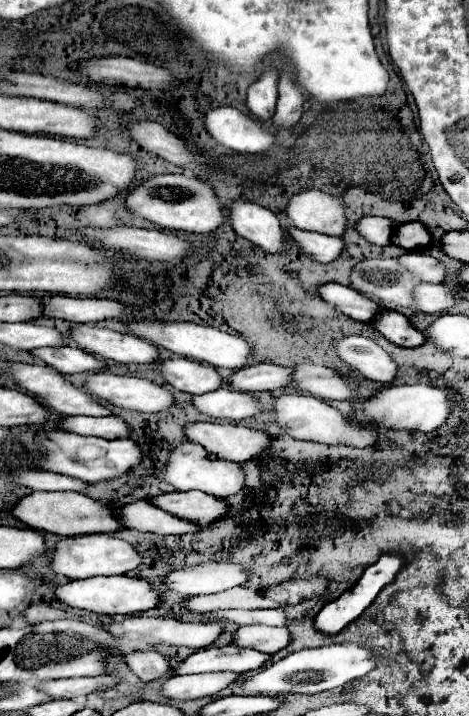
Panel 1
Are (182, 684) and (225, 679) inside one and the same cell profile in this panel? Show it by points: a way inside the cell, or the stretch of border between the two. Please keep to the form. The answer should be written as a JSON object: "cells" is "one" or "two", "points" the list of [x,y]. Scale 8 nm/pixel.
{"cells":"one","points":[[203,684]]}

